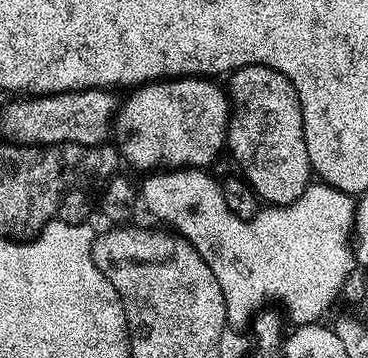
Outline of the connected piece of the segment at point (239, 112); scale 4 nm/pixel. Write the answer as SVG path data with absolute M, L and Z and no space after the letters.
M261 65L234 69L227 81L231 106L227 153L237 160L242 169L238 170L262 202L290 205L311 183L302 108L295 87L279 71Z

